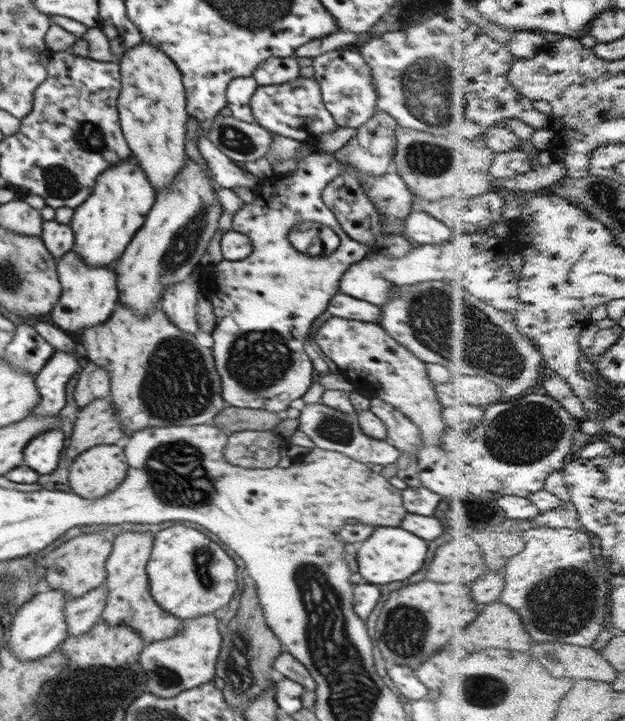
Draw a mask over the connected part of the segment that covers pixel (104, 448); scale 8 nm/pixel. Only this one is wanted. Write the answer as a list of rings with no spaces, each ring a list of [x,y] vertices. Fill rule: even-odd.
[[[122,443],[98,444],[71,460],[69,482],[71,492],[96,500],[114,492],[128,472]]]

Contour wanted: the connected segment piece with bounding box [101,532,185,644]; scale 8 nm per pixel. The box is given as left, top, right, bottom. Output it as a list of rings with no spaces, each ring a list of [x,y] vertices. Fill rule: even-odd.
[[[122,532],[116,534],[112,552],[106,563],[106,580],[103,584],[107,591],[106,607],[101,614],[103,622],[108,626],[130,626],[132,630],[140,634],[145,644],[156,640],[172,638],[180,632],[184,626],[184,619],[172,616],[169,612],[162,610],[150,592],[146,565],[152,552],[154,538],[150,532]]]

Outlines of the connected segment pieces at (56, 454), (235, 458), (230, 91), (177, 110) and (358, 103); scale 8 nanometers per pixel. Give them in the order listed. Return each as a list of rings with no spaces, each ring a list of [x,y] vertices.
[[[59,428],[38,433],[24,447],[23,464],[35,470],[41,477],[50,476],[58,466],[64,439],[64,433]]]
[[[273,430],[242,431],[231,433],[224,447],[226,462],[244,468],[263,469],[275,467],[280,450],[287,441],[278,438]]]
[[[253,76],[235,78],[230,81],[226,90],[227,107],[234,118],[238,120],[256,123],[252,109],[250,108],[250,99],[258,84]]]
[[[142,42],[129,49],[120,56],[118,63],[122,85],[117,100],[121,130],[131,156],[144,170],[152,188],[156,193],[162,192],[170,188],[188,157],[184,146],[189,116],[182,74],[173,60],[150,43]]]
[[[337,49],[312,59],[313,78],[320,84],[324,106],[339,127],[358,128],[376,112],[378,94],[372,84],[372,70],[358,52]]]

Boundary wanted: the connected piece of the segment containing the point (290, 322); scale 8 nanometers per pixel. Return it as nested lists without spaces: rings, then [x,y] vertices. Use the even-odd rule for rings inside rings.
[[[317,154],[308,155],[299,160],[297,169],[288,176],[277,176],[277,178],[272,178],[270,182],[260,181],[260,188],[258,190],[263,191],[263,196],[255,197],[252,203],[240,203],[240,210],[234,214],[234,220],[232,222],[232,228],[239,233],[245,234],[251,240],[251,246],[253,247],[252,253],[242,260],[230,261],[222,260],[214,267],[214,272],[210,280],[214,280],[214,287],[216,290],[214,293],[208,294],[209,301],[212,303],[213,312],[215,315],[215,329],[210,334],[213,338],[213,357],[215,360],[216,370],[220,375],[221,379],[221,396],[223,400],[229,402],[232,406],[238,408],[253,408],[253,409],[264,409],[272,413],[285,414],[287,408],[294,402],[296,399],[301,399],[304,394],[308,391],[312,385],[312,369],[313,362],[309,357],[309,354],[304,350],[304,338],[309,336],[310,327],[312,327],[313,322],[327,310],[329,306],[330,299],[336,294],[339,293],[339,281],[342,279],[342,276],[348,271],[348,267],[352,264],[360,262],[368,254],[368,248],[365,245],[360,244],[358,240],[350,238],[338,222],[335,213],[332,212],[332,209],[326,207],[326,204],[322,202],[322,190],[324,190],[327,184],[334,180],[338,175],[344,175],[344,173],[350,173],[350,171],[356,171],[356,168],[348,166],[348,164],[342,164],[338,162],[332,154]],[[303,222],[314,222],[320,225],[329,225],[331,229],[339,236],[339,246],[338,249],[334,249],[329,256],[308,256],[299,252],[292,244],[290,243],[290,238],[288,238],[288,231],[292,231],[294,225]]]

